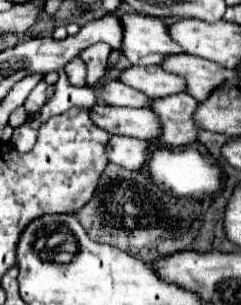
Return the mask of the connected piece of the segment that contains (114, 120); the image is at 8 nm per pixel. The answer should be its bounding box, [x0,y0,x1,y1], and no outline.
[89,104,159,142]

